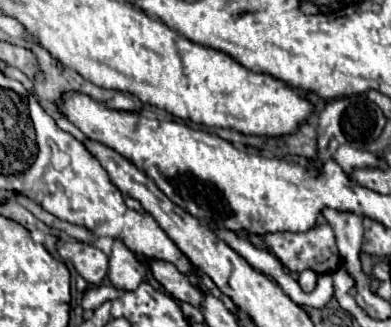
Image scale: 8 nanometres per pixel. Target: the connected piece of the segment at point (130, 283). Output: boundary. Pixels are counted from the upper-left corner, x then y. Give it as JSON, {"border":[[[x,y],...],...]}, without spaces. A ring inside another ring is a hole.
{"border":[[[116,240],[112,246],[110,254],[110,268],[108,268],[108,278],[110,282],[120,288],[120,290],[134,290],[138,284],[146,278],[148,264],[140,262],[136,254],[122,242]]]}

